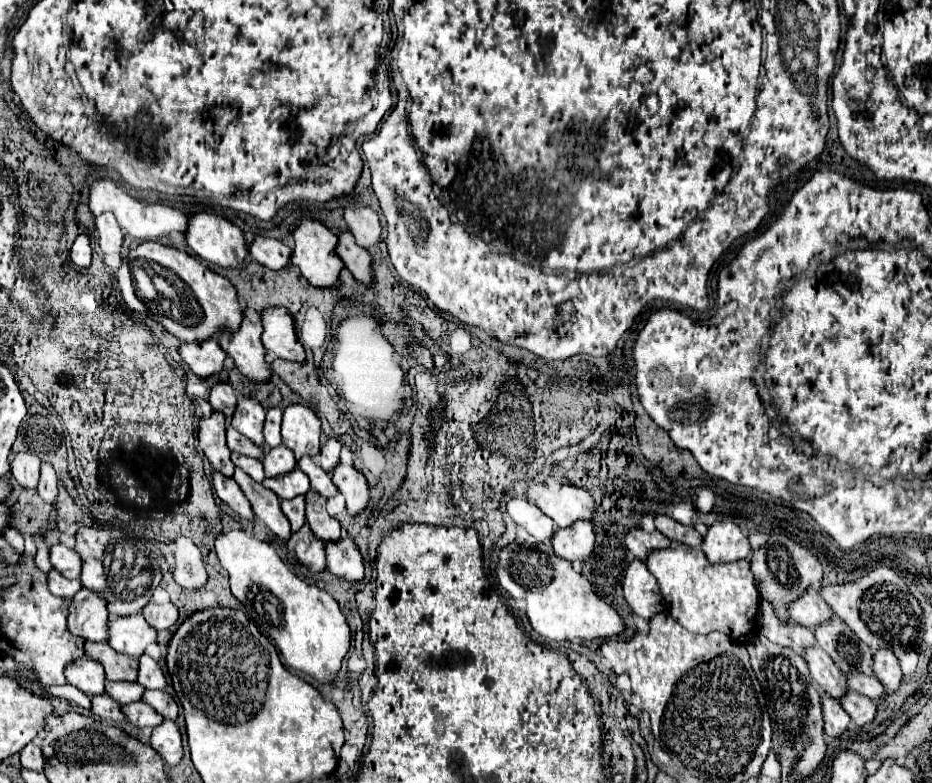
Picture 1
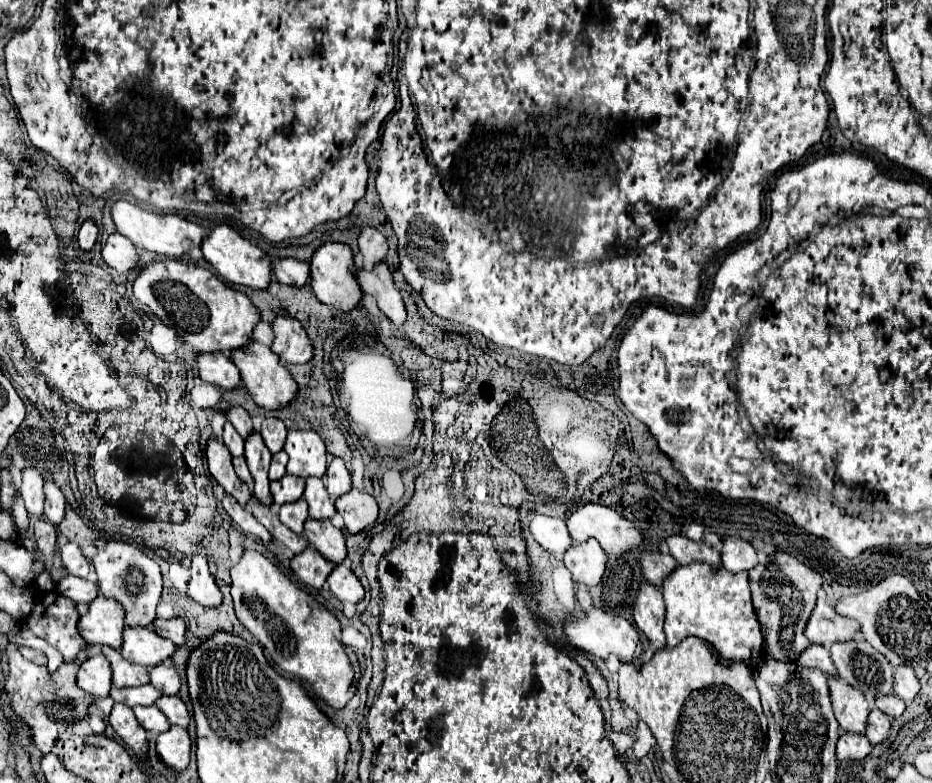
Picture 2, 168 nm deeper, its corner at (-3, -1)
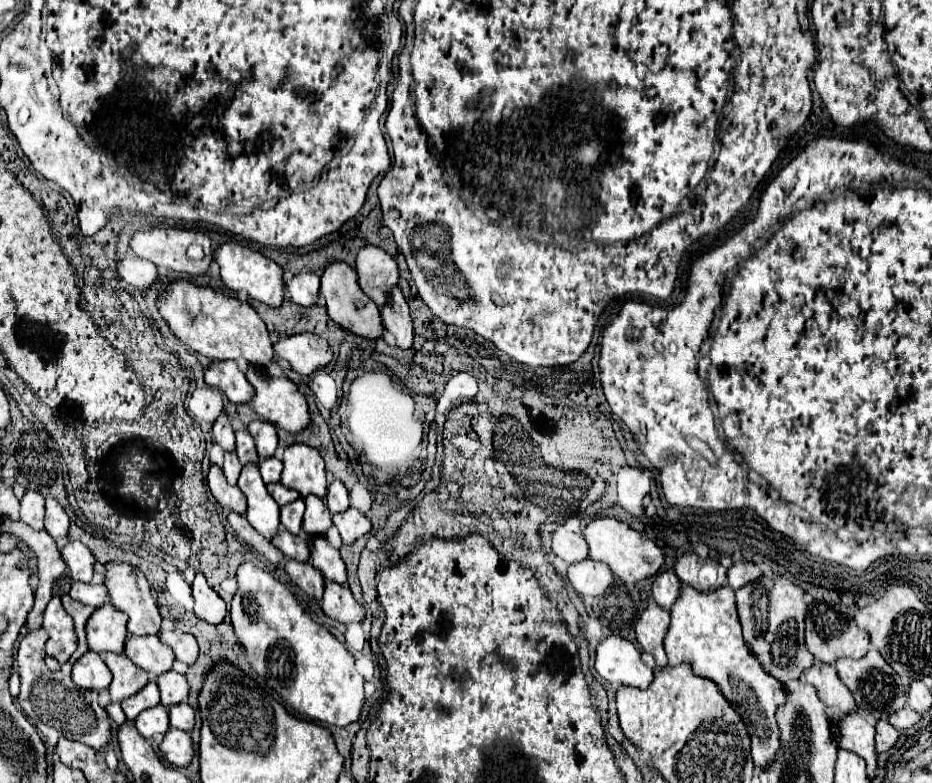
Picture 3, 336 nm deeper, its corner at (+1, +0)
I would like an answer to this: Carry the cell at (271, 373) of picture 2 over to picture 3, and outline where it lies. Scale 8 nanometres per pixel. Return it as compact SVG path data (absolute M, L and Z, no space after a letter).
M248 366L246 378L256 390L256 396L252 398L252 406L254 406L256 414L262 420L268 420L270 424L274 424L276 428L286 430L288 434L300 434L300 432L304 432L304 428L308 428L310 414L308 414L306 398L298 392L298 388L292 380L288 380L288 378L270 378L266 372L262 372L254 366Z

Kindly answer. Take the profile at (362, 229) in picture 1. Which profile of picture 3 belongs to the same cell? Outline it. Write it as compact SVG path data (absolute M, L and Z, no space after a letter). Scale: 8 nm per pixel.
M364 246L358 252L356 272L362 292L382 308L388 302L392 288L398 286L398 266L396 260L382 248Z

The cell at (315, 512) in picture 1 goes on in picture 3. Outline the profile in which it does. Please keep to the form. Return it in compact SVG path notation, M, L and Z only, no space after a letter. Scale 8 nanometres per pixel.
M308 536L308 542L312 544L310 562L314 568L318 568L326 582L344 584L346 582L346 566L340 558L340 552L328 544L324 536Z

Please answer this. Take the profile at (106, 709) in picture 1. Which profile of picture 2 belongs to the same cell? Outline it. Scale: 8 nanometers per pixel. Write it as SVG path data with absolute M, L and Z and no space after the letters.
M116 703L112 707L108 723L124 739L128 749L132 749L138 757L146 757L146 751L148 751L146 731L140 727L140 723L136 721L134 711L130 707L126 707L124 703Z

